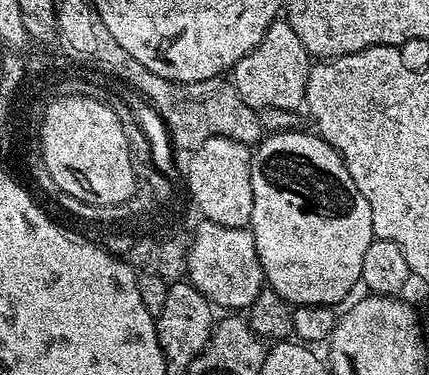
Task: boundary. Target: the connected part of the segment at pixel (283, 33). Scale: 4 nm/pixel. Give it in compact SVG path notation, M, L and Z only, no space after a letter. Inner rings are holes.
M275 21L267 29L267 33L263 33L263 41L259 41L259 45L255 45L255 49L251 53L244 55L233 66L231 82L239 93L239 97L243 97L243 101L247 101L247 105L251 108L270 107L271 109L287 109L296 112L305 101L310 66L311 56L309 50L303 45L303 41L299 41L299 33L295 33L295 29L291 29L288 21Z

